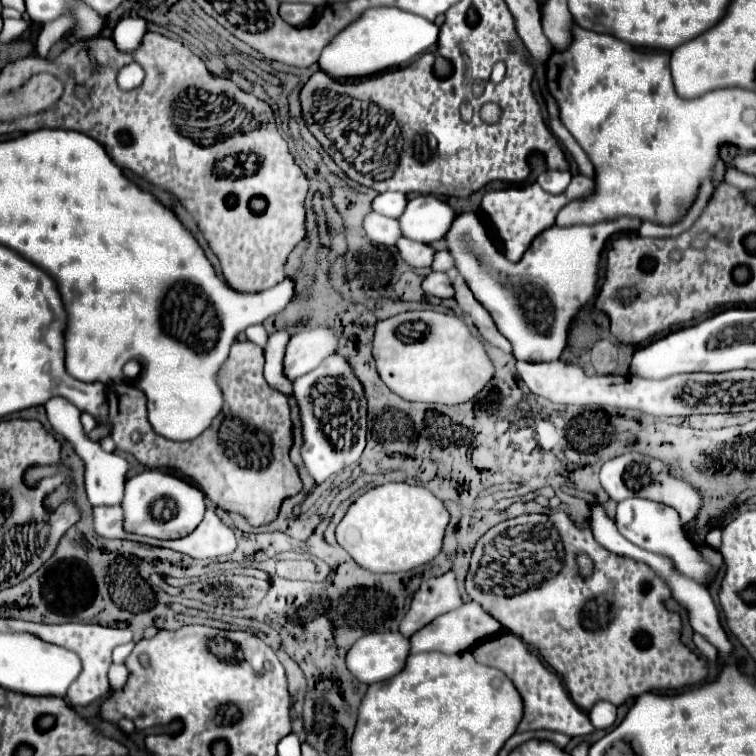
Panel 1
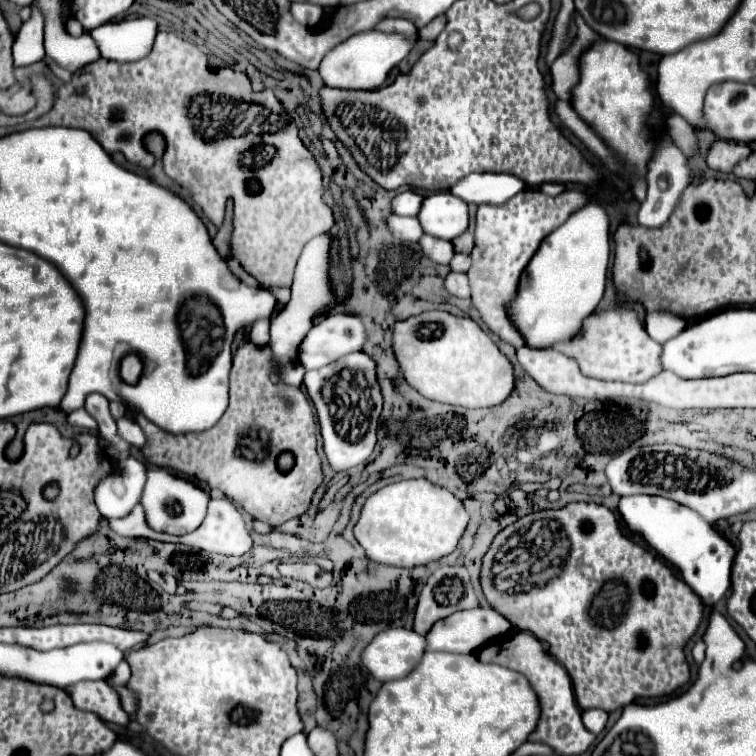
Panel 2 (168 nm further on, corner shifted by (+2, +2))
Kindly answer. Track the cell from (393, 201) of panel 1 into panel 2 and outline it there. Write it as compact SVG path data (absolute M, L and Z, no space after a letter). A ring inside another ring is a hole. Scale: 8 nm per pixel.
M406 190L406 192L400 192L392 200L392 210L398 216L418 216L420 206L422 206L422 200L424 200L422 194L418 194L414 190Z

